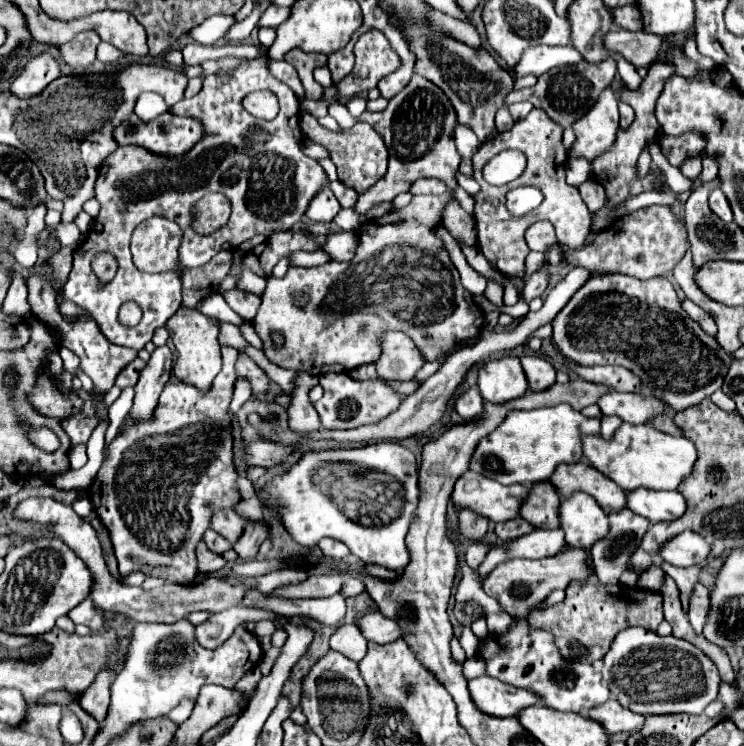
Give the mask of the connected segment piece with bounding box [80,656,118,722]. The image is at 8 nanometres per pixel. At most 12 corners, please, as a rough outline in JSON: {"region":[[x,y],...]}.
{"region":[[110,666],[98,672],[98,680],[80,698],[80,708],[104,722],[110,706]]}

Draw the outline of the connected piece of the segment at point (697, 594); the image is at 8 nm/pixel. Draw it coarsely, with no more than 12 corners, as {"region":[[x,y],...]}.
{"region":[[698,584],[690,598],[688,618],[696,634],[708,622],[710,590]]}

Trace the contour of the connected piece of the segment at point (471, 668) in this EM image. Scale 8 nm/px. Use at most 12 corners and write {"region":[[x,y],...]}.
{"region":[[478,654],[464,662],[468,680],[486,674],[486,662]]}

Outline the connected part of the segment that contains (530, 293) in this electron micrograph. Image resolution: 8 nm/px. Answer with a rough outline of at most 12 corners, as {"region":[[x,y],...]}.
{"region":[[544,268],[526,282],[522,298],[542,296],[550,282]]}

